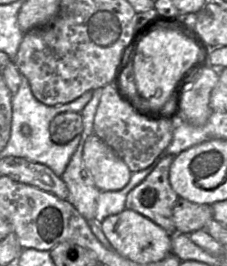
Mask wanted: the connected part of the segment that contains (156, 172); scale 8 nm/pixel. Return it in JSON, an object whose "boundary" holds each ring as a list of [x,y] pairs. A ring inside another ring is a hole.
{"boundary":[[[175,156],[165,157],[126,198],[125,208],[147,217],[169,235],[177,234],[173,208],[179,198],[169,183],[169,170]]]}

